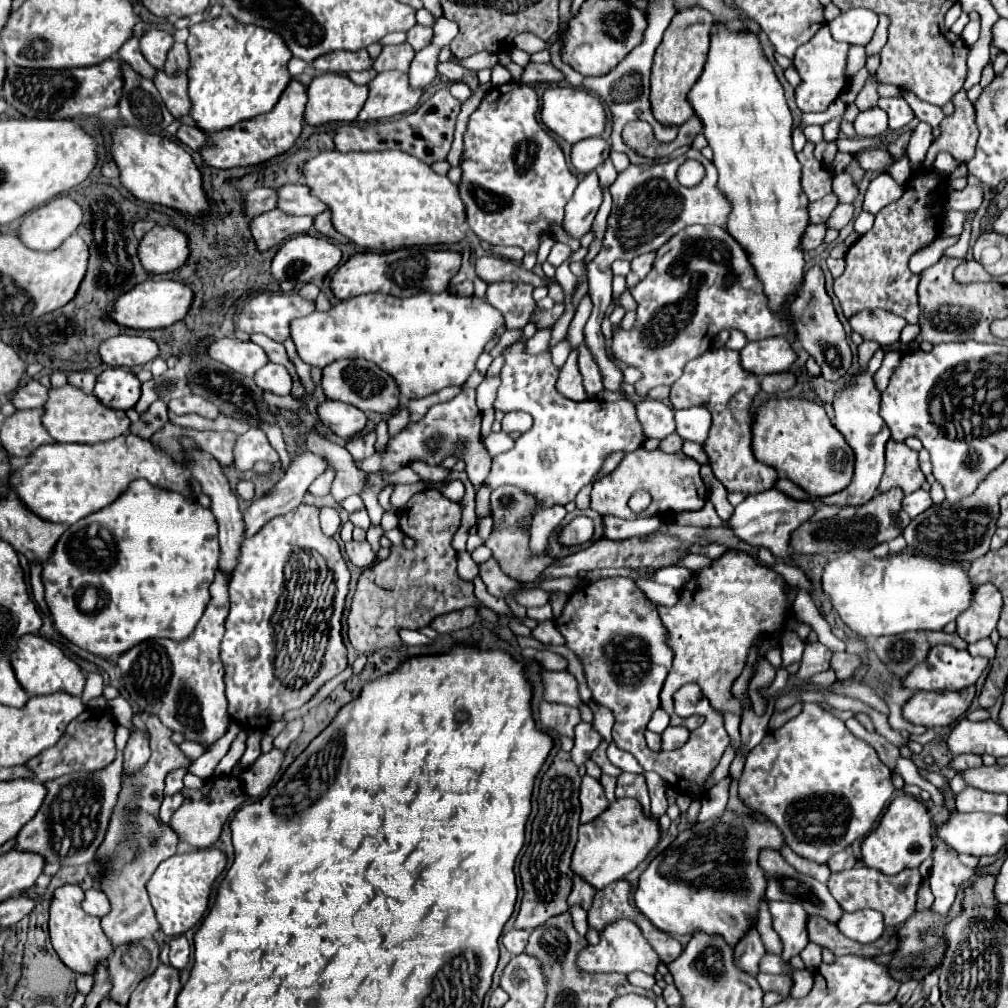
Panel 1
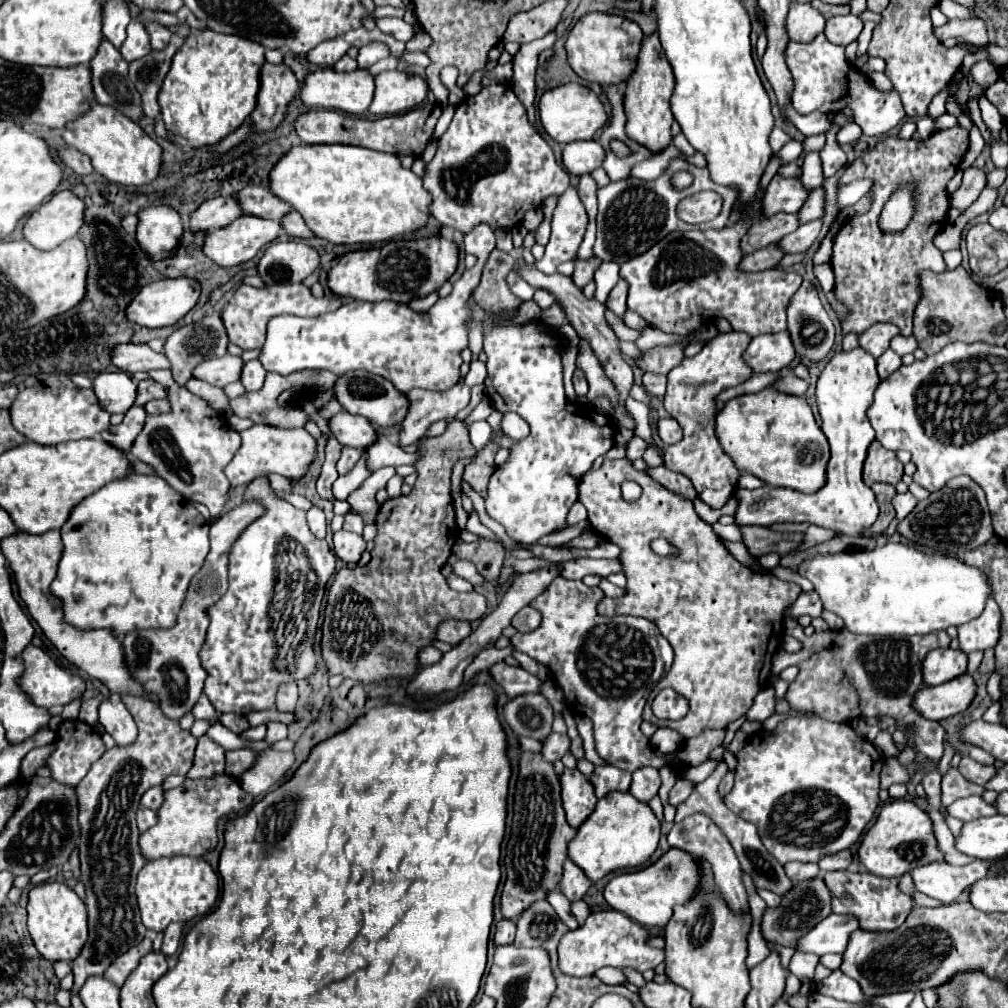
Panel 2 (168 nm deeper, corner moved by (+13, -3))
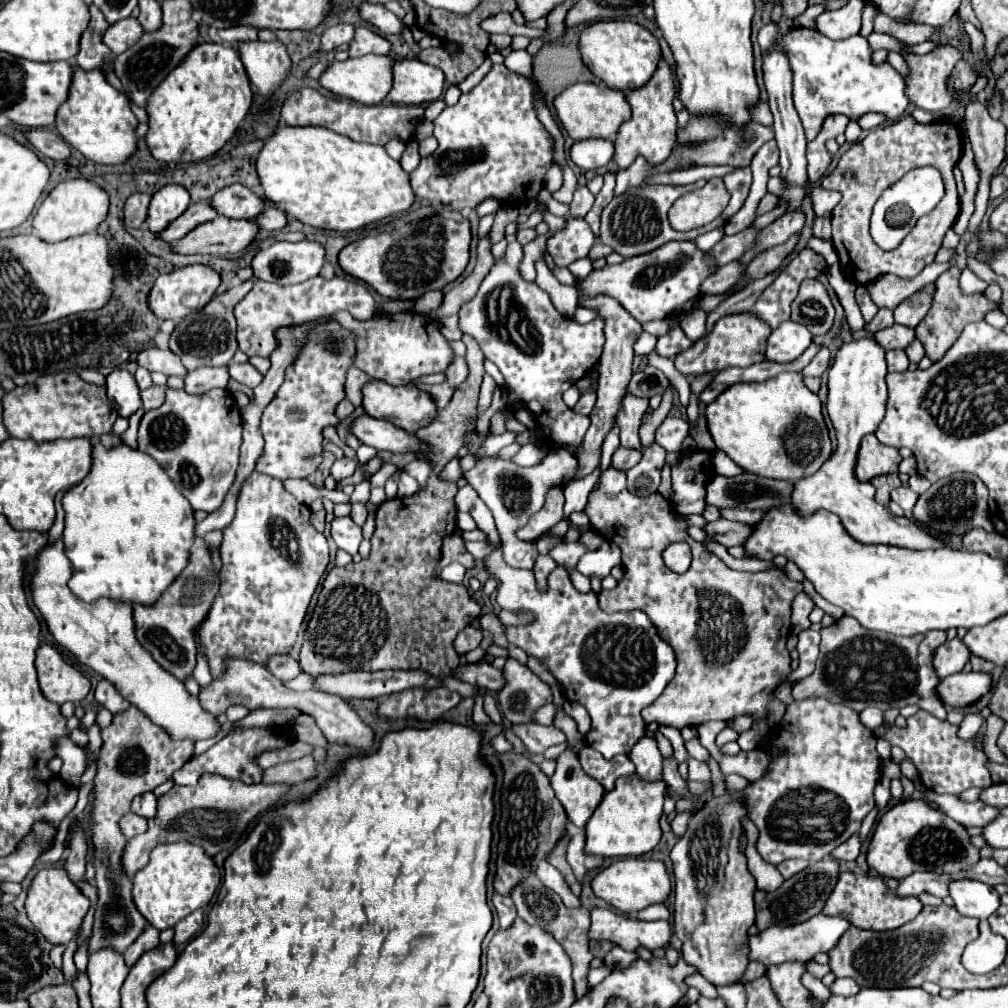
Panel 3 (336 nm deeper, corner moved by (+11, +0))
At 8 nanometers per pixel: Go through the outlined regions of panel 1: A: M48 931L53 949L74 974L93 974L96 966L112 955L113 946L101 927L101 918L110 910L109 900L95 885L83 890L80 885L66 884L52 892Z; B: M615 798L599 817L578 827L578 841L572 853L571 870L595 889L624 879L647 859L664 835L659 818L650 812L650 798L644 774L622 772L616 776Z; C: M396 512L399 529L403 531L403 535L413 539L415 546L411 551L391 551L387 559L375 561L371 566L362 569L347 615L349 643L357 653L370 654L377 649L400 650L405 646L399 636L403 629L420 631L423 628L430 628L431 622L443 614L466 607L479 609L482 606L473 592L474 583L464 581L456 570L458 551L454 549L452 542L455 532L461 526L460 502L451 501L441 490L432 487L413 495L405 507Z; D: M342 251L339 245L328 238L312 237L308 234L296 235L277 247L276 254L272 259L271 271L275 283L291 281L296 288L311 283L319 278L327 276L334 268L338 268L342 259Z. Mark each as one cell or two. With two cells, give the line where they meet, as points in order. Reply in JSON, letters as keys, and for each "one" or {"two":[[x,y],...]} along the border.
{"A":{"two":[[84,890],[81,907],[88,914],[100,918]]},"B":{"two":[[616,798],[634,797],[648,813]]},"C":"one","D":"one"}

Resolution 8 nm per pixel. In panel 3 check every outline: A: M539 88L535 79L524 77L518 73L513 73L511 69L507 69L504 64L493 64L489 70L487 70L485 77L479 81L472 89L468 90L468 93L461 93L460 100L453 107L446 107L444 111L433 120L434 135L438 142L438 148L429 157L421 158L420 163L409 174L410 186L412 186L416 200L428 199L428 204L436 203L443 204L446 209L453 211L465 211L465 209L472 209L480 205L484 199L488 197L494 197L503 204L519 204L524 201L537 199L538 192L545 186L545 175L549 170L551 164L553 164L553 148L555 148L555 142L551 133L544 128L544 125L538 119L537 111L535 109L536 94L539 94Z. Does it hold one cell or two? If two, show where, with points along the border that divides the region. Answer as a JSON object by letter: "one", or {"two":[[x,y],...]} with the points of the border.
{"A":"one"}

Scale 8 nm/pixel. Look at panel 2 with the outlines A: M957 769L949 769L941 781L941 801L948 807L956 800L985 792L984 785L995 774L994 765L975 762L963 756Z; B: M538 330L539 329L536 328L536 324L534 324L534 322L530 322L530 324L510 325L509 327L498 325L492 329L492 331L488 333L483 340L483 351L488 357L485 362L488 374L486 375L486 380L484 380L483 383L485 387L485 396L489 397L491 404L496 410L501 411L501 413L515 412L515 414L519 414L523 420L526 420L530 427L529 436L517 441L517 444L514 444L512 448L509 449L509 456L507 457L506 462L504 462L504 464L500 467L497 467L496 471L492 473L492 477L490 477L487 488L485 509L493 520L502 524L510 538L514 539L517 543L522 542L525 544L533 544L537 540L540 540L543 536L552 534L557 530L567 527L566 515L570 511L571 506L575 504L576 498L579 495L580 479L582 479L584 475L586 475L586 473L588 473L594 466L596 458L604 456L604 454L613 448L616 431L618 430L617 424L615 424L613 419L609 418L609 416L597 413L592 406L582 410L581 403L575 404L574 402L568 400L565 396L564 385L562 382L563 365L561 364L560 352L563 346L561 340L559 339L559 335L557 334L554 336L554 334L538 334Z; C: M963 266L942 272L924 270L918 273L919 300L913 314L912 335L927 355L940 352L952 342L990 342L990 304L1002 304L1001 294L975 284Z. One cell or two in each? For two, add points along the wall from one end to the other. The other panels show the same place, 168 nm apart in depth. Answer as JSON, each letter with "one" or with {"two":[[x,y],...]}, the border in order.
{"A":{"two":[[957,768],[966,779],[983,786]]},"B":"one","C":"one"}

